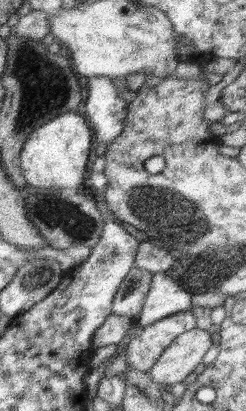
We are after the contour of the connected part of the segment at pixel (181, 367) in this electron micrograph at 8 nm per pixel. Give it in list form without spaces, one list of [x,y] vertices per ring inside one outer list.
[[[197,327],[177,335],[148,370],[149,378],[160,387],[183,382],[211,345],[210,333]]]

